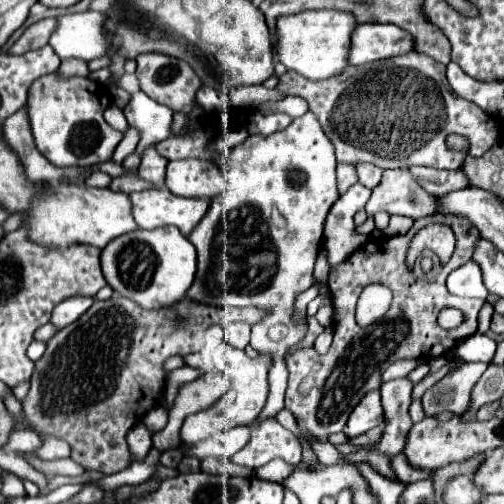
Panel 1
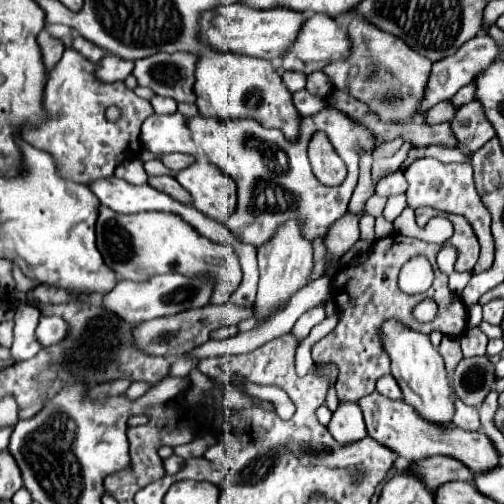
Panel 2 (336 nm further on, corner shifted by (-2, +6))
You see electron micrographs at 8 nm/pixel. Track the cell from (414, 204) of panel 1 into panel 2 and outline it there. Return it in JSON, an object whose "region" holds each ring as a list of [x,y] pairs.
{"region":[[[421,158],[421,160],[415,160],[405,170],[405,178],[409,182],[409,190],[407,190],[409,208],[415,210],[419,206],[431,206],[441,212],[453,212],[453,214],[461,214],[461,216],[469,218],[469,222],[479,238],[479,244],[481,244],[481,256],[475,264],[475,272],[489,270],[489,266],[493,266],[493,258],[495,258],[495,242],[493,242],[493,234],[491,234],[491,214],[489,214],[489,210],[485,210],[485,204],[481,202],[481,198],[475,190],[473,168],[469,164],[443,164],[435,158]]]}

